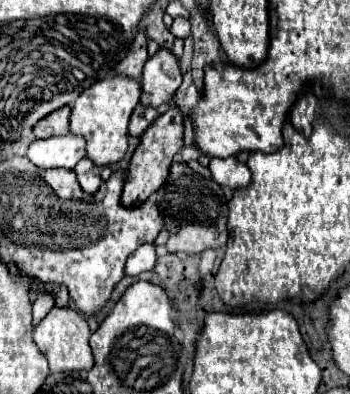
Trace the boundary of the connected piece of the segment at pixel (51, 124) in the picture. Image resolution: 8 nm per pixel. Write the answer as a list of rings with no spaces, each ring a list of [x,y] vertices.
[[[62,107],[56,109],[54,113],[50,113],[50,117],[44,117],[42,121],[38,121],[38,125],[34,125],[34,135],[38,139],[46,139],[52,135],[66,135],[70,129],[70,107]]]

